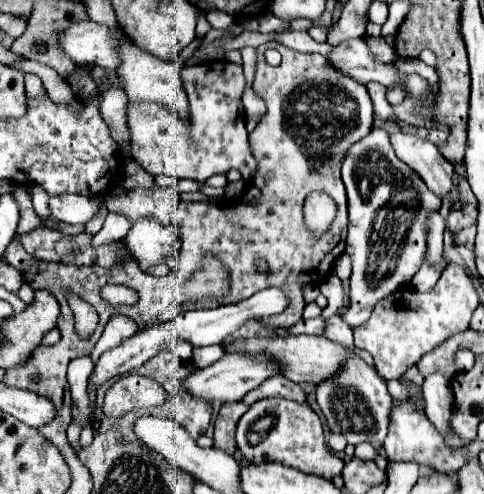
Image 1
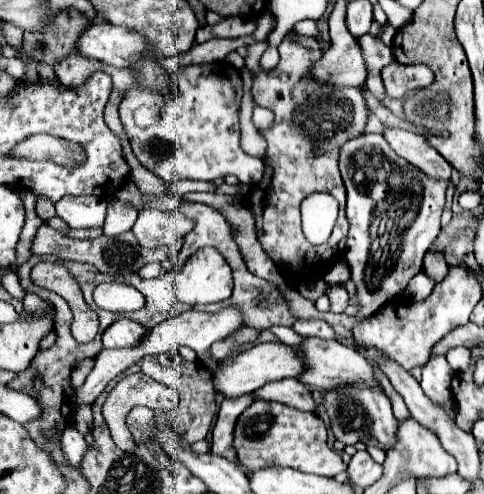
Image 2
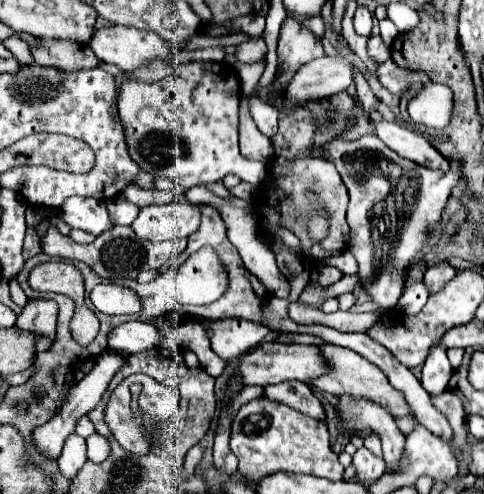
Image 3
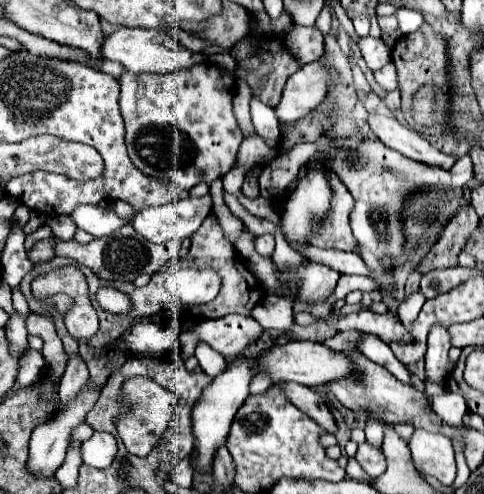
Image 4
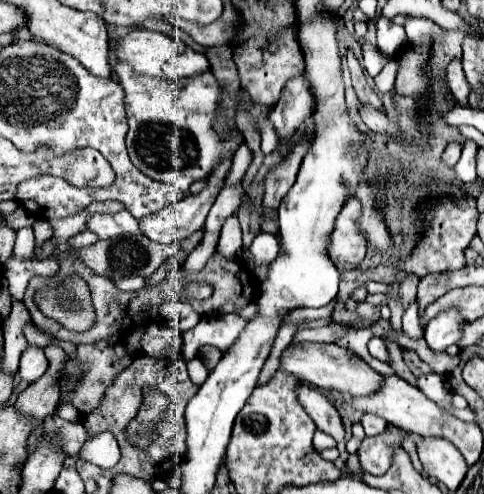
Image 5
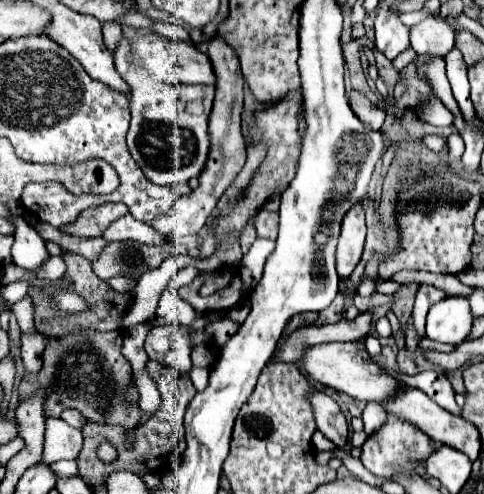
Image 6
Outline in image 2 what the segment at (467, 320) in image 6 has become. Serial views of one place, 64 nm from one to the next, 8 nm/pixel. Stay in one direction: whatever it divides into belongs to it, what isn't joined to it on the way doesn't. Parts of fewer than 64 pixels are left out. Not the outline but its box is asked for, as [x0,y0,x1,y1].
[420,356,452,408]

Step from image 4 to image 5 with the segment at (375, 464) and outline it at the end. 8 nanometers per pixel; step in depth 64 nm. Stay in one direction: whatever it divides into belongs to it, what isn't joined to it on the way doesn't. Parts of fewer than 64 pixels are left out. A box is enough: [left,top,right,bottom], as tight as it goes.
[358,426,404,476]

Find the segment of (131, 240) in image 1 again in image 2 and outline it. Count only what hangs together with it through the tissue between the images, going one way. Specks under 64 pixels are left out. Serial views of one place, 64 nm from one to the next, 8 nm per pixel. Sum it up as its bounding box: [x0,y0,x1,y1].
[132,210,192,250]

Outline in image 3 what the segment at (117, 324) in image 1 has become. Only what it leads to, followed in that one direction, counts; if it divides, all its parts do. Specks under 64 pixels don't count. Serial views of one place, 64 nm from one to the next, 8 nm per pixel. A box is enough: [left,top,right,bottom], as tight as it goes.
[108,322,160,354]

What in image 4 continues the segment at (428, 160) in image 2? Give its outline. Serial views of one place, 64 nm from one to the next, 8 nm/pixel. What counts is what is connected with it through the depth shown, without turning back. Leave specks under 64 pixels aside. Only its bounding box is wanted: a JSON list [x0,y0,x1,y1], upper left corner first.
[368,114,456,170]

